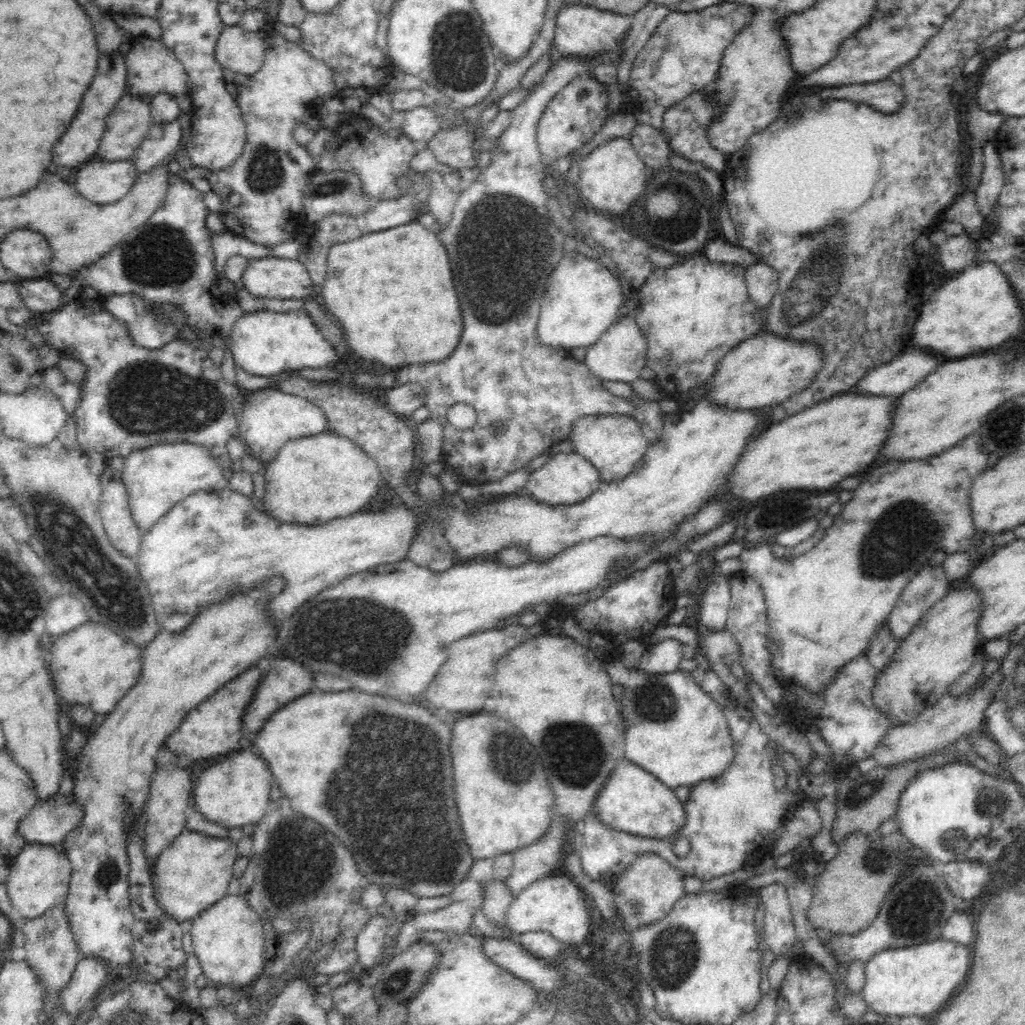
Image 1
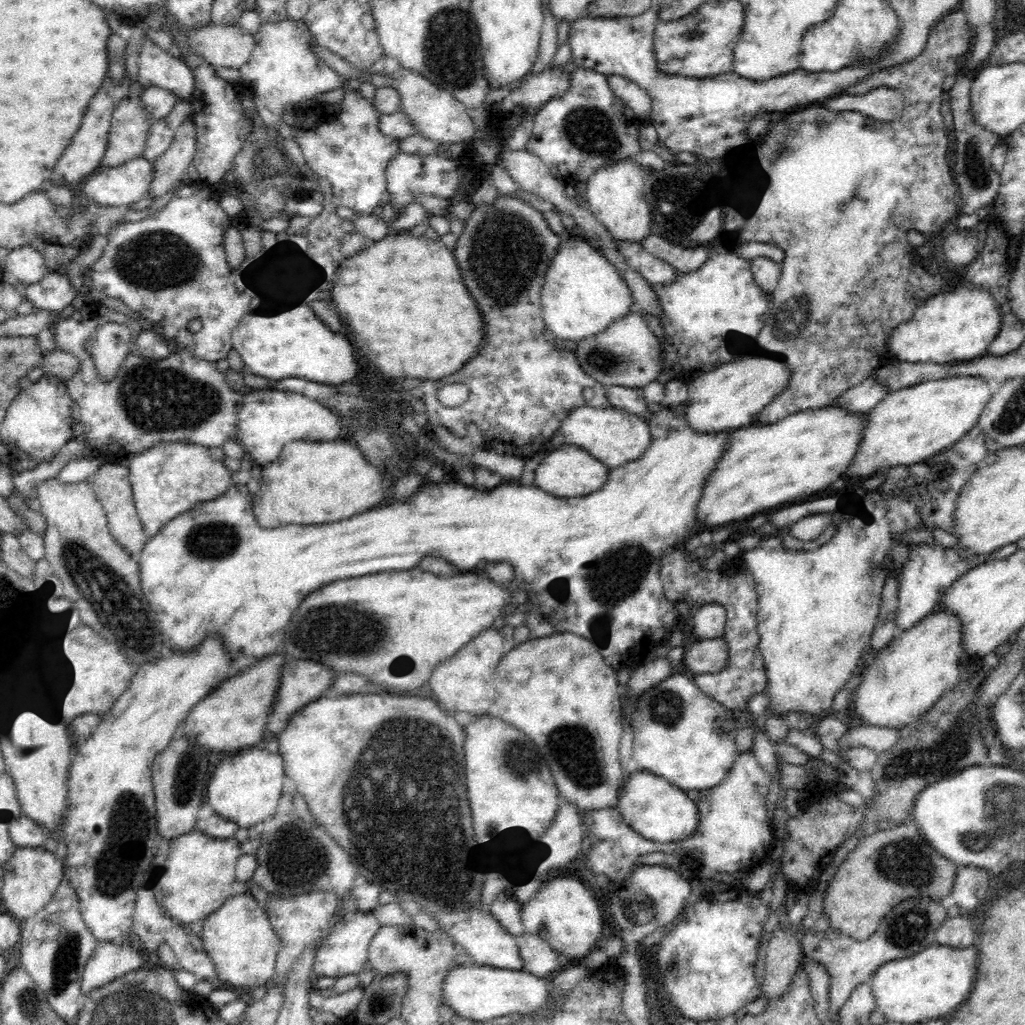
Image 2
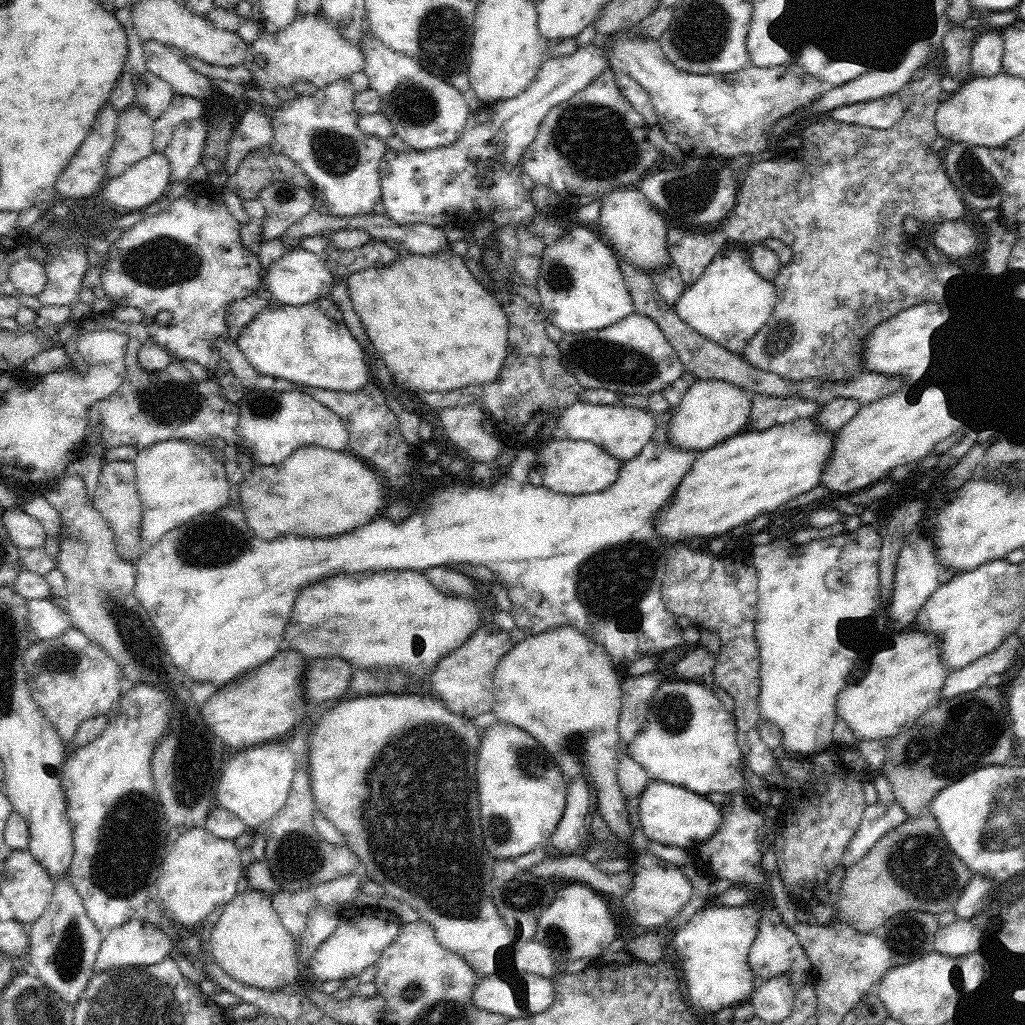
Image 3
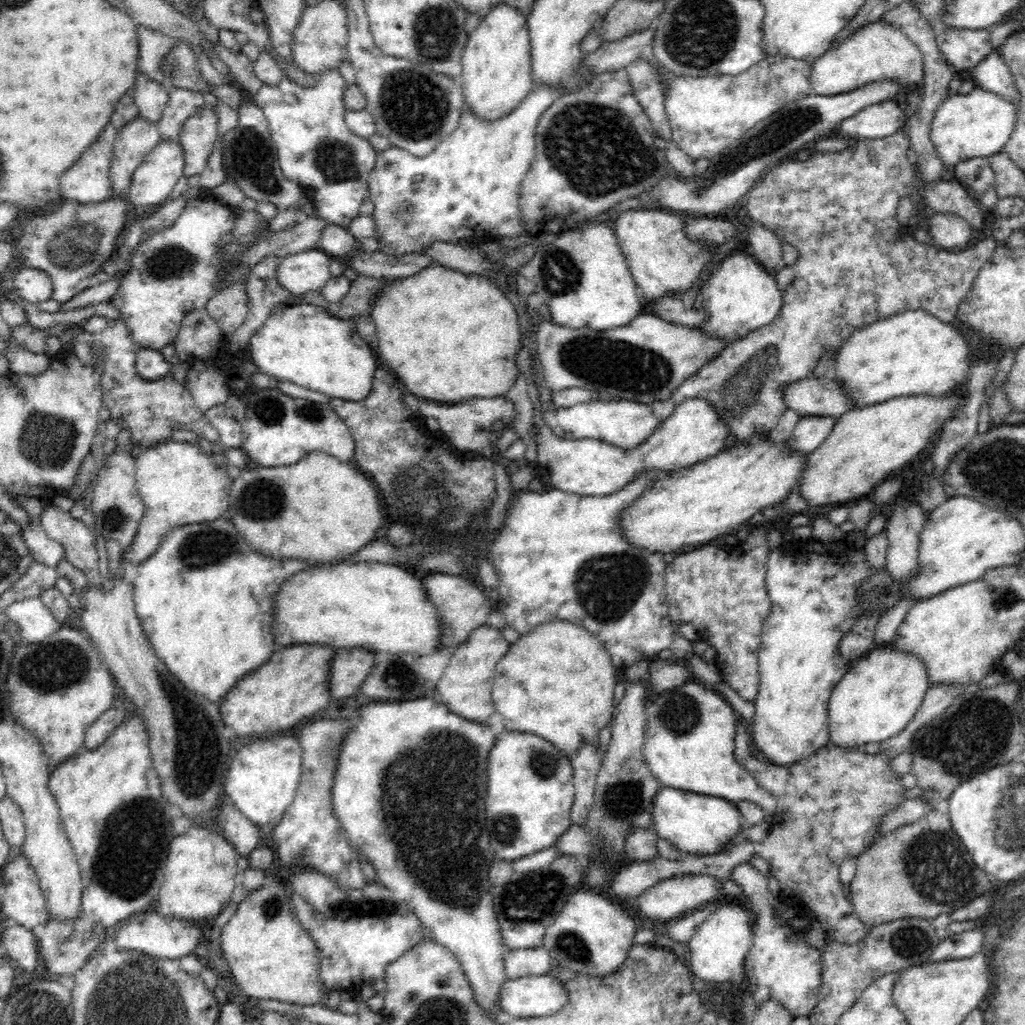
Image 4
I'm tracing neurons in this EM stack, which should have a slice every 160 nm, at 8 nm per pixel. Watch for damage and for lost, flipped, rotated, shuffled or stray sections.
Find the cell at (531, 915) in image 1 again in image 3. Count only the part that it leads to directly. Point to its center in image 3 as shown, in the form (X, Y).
(579, 924)

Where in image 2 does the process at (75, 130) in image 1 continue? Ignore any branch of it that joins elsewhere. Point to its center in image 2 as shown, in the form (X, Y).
(85, 155)

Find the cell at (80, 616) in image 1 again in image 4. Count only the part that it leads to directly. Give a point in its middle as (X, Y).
(36, 623)

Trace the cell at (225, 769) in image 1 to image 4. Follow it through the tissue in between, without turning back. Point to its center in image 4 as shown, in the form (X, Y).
(262, 779)

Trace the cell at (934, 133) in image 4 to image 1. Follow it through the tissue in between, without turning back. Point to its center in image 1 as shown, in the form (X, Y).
(1023, 80)

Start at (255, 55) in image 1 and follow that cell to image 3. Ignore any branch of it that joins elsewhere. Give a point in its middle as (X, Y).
(165, 20)

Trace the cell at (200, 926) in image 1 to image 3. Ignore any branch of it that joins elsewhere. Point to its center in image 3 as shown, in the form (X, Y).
(250, 942)

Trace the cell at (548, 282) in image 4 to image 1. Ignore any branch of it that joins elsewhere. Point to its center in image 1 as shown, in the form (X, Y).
(584, 298)

